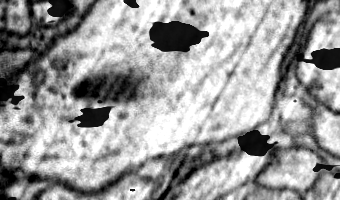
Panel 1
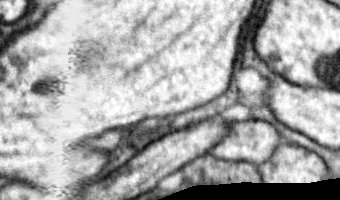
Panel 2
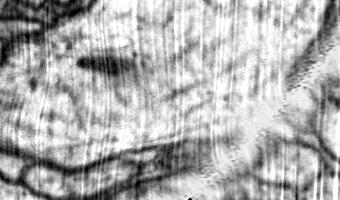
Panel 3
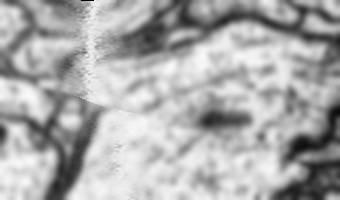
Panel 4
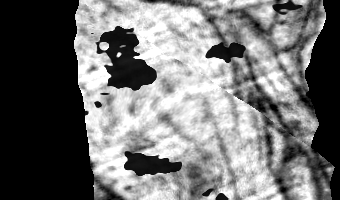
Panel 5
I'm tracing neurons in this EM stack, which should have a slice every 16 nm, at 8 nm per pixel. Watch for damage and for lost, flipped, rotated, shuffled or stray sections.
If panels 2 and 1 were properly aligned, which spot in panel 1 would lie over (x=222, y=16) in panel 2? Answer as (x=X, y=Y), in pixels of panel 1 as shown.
(x=263, y=44)

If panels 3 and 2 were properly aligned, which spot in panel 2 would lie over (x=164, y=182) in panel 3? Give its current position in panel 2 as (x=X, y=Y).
(x=132, y=164)

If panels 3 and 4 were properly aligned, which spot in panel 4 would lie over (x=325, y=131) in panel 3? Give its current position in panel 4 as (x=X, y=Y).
(x=41, y=97)

